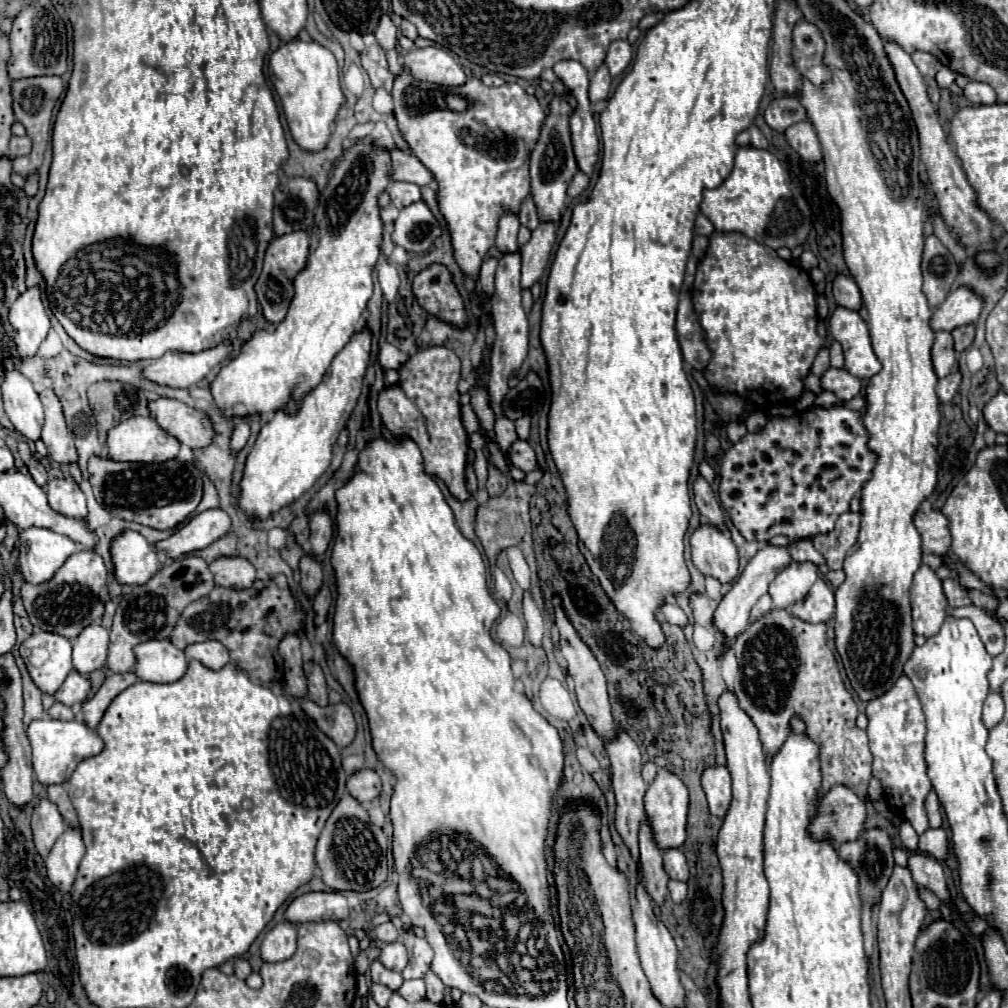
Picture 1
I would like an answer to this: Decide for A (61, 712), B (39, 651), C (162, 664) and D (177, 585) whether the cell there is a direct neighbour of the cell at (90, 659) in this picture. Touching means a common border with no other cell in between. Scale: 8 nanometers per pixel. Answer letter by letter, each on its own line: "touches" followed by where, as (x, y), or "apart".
A: apart
B: touches (71, 656)
C: apart
D: touches (108, 648)

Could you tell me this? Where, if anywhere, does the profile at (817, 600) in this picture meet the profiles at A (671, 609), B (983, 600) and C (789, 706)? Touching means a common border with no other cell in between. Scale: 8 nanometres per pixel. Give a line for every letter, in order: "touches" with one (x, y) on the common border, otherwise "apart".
A: apart
B: apart
C: touches (806, 620)

